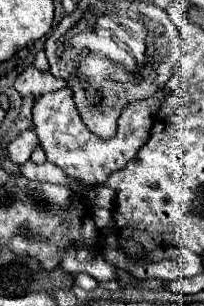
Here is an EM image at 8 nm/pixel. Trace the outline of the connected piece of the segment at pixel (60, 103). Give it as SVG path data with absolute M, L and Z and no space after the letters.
M161 86L153 98L149 96L145 100L133 100L133 102L125 104L125 108L121 110L121 116L117 120L115 136L107 138L107 140L101 136L95 136L87 128L87 124L83 122L81 114L75 108L73 92L69 88L41 96L33 106L33 124L35 124L35 132L41 140L41 148L45 150L49 162L55 162L59 168L63 168L69 178L81 180L89 186L99 186L107 180L107 176L111 172L121 170L127 162L135 160L137 150L149 140L154 124L153 116L155 119L159 106L165 102L167 96L169 96L169 90L165 86Z

